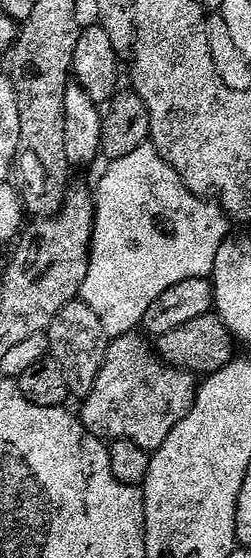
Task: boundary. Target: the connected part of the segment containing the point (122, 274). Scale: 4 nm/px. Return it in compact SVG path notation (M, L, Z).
M152 143L135 147L135 151L112 158L108 164L95 188L93 236L89 242L87 275L83 275L79 297L95 311L106 337L112 339L136 330L151 299L163 295L167 287L183 279L212 274L215 251L219 251L230 232L230 222L216 200L193 193L181 181L181 176L164 161Z

